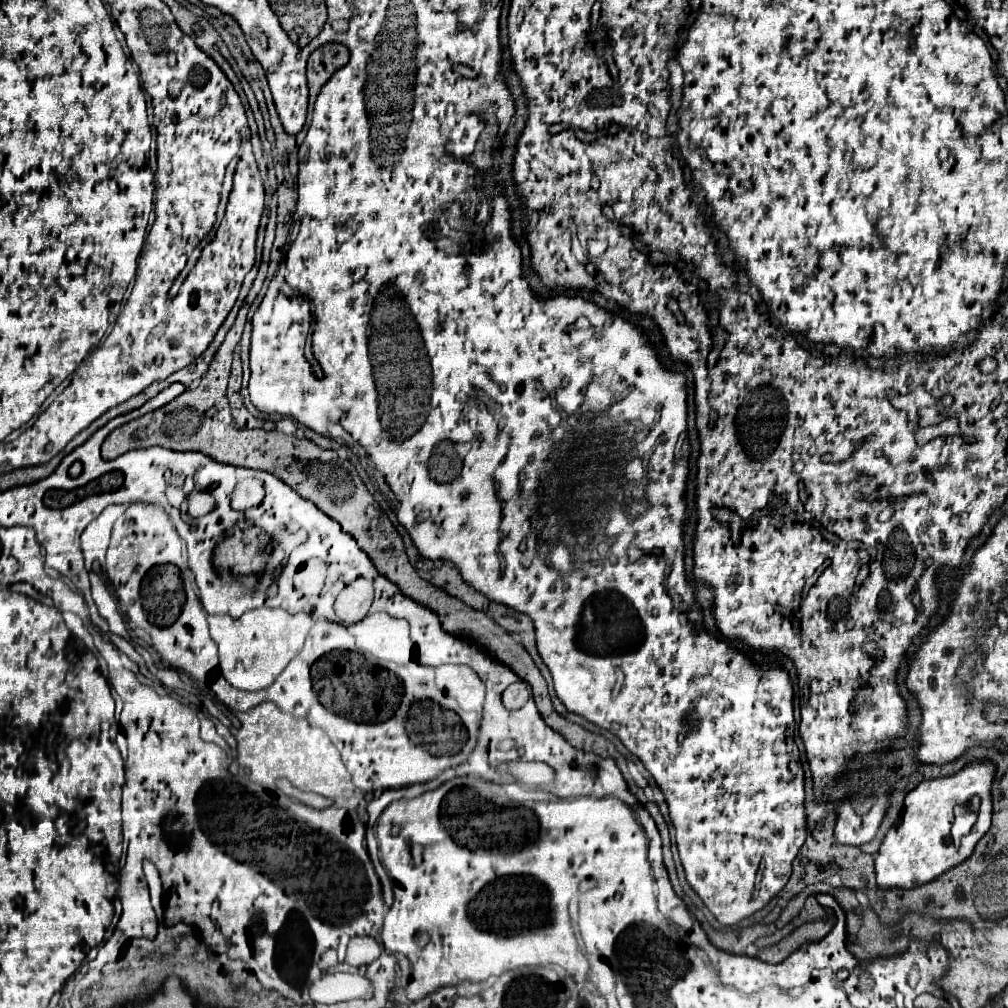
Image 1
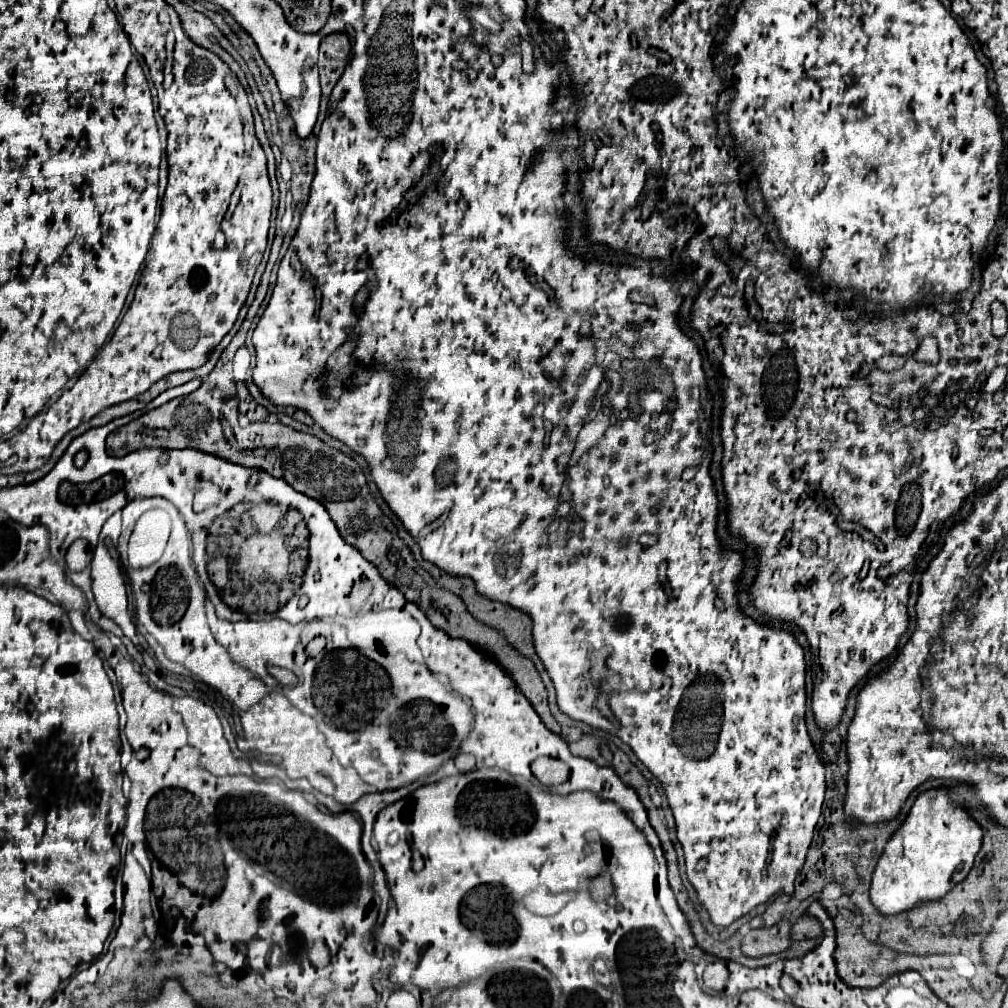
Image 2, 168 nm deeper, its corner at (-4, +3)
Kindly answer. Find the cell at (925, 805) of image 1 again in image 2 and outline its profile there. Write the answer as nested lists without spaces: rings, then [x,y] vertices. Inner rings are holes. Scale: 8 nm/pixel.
[[[938,787],[918,793],[894,841],[886,843],[878,859],[870,887],[874,907],[884,915],[896,915],[920,901],[944,897],[956,883],[966,879],[982,847],[982,837],[982,825],[970,817],[964,805],[952,801],[950,789]]]

